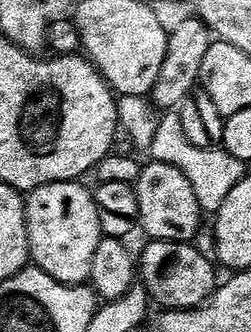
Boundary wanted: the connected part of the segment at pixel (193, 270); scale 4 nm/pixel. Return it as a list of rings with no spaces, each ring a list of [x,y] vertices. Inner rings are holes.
[[[153,238],[138,252],[138,282],[157,307],[185,310],[200,306],[218,285],[217,267],[192,242],[171,242]],[[213,266],[213,267],[212,267]],[[216,269],[216,270],[215,270]]]

